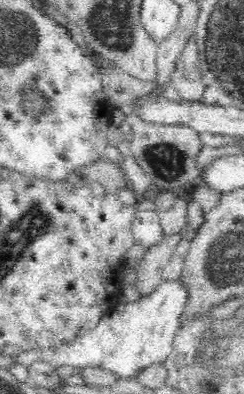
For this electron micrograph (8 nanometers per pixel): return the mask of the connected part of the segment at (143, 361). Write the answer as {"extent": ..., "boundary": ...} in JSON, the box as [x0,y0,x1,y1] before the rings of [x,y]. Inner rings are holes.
{"extent":[47,280,185,378],"boundary":[[[164,280],[149,296],[128,303],[116,302],[94,326],[69,345],[55,346],[47,354],[56,365],[101,368],[116,378],[134,378],[157,363],[166,364],[173,348],[174,334],[180,331],[178,316],[185,301],[179,281]]]}

